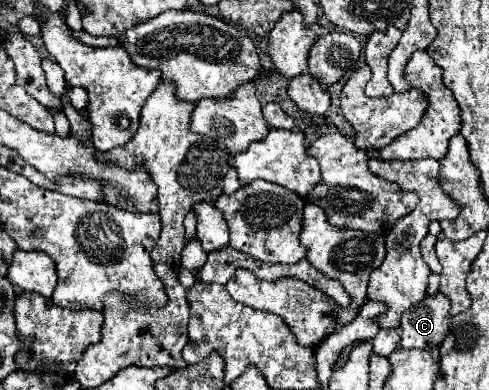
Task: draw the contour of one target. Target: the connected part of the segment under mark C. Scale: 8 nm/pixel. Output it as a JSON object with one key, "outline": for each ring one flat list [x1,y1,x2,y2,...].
{"outline":[[438,292,410,306,400,320,400,348,438,348,450,332,450,300]]}

